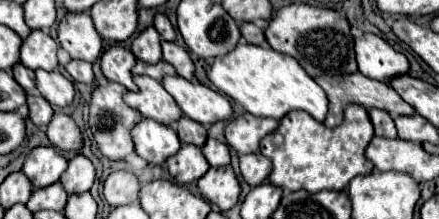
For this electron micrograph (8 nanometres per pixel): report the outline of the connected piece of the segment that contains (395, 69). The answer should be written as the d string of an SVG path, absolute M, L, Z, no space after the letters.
M372 33L356 39L356 61L362 75L384 83L390 83L398 75L406 75L410 69L402 53L394 51L382 37Z

